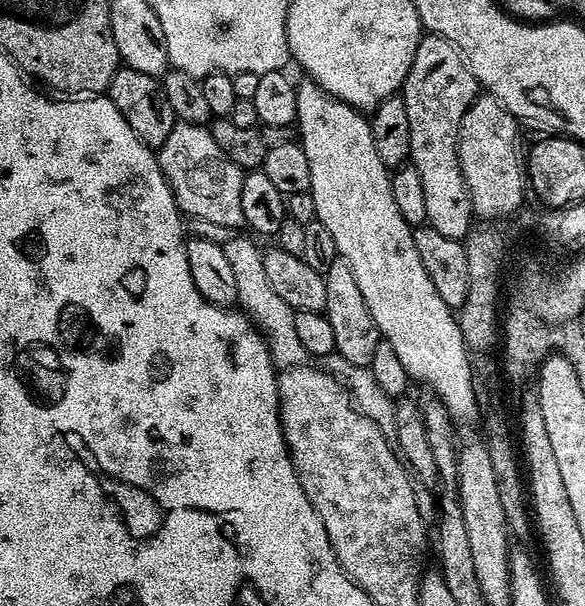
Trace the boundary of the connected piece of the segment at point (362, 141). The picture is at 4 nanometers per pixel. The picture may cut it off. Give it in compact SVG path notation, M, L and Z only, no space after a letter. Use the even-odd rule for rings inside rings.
M313 80L299 81L297 87L296 131L298 130L300 145L304 148L304 156L308 156L308 172L312 172L308 198L318 202L322 209L316 214L317 221L322 222L328 232L332 232L339 259L350 265L347 266L349 273L356 276L360 294L364 296L364 304L368 304L383 339L390 342L400 356L400 362L404 364L410 379L415 383L423 382L433 397L443 402L455 423L470 422L477 414L478 418L480 394L476 389L474 370L470 365L469 353L465 348L455 311L444 304L444 300L440 300L432 280L428 277L428 271L420 260L420 252L416 252L414 230L404 220L404 216L400 216L396 196L392 196L392 174L380 158L380 152L376 150L371 119L363 111L324 92Z

